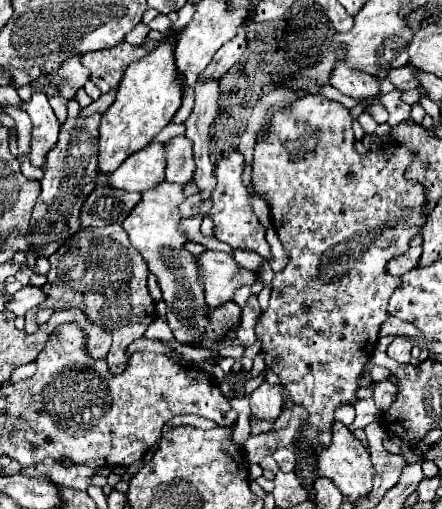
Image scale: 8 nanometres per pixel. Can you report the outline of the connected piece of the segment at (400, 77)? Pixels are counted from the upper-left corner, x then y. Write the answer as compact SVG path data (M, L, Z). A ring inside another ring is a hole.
M401 67L401 69L393 69L391 73L389 73L389 77L387 79L391 79L393 83L395 83L395 87L397 89L403 89L403 91L407 91L407 89L417 89L417 87L421 87L421 83L417 81L417 71L411 67Z

